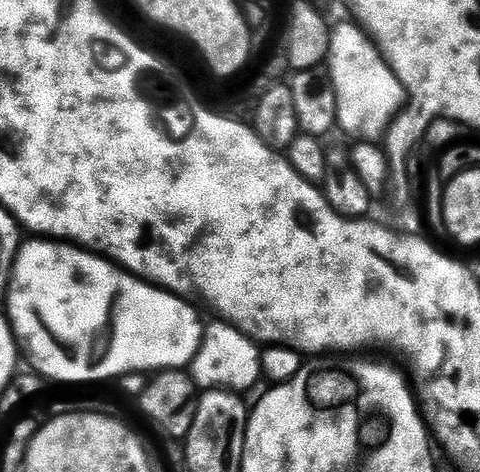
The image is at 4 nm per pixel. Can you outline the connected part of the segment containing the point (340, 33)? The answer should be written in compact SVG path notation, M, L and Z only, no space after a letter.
M355 22L352 23L340 23L332 27L332 40L326 60L326 74L337 97L336 123L339 130L342 129L346 134L353 135L353 140L376 143L384 139L388 127L404 110L406 102L404 87L393 71L388 68L384 55L372 42L368 32Z

